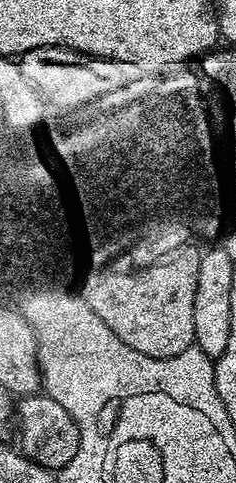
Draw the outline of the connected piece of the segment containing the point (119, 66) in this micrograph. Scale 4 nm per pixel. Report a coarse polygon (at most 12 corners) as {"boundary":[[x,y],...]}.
{"boundary":[[68,47],[21,56],[48,100],[86,108],[125,82],[124,64]]}

